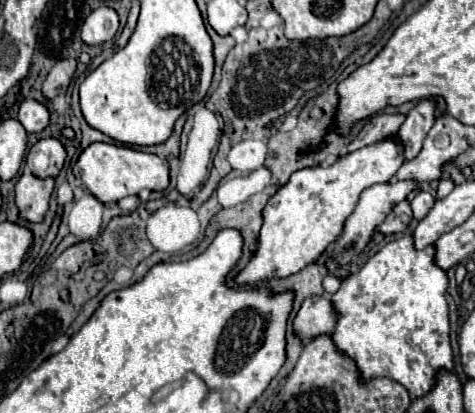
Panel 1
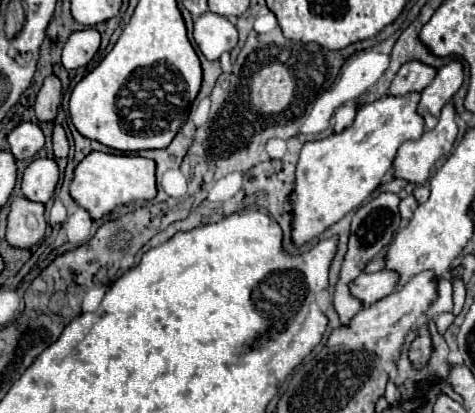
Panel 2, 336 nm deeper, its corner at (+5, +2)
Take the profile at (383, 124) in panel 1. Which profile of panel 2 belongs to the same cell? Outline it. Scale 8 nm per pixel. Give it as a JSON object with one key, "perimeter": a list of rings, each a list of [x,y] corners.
{"perimeter":[[[409,60],[405,62],[397,76],[393,78],[391,82],[391,88],[389,88],[389,94],[393,96],[403,96],[403,94],[409,94],[409,92],[421,92],[425,86],[429,86],[429,82],[435,78],[437,70],[419,62],[419,60]]]}

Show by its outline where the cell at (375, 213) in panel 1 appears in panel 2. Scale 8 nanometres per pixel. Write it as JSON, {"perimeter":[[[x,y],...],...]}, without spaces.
{"perimeter":[[[449,102],[441,110],[441,118],[433,130],[423,132],[417,140],[405,142],[395,158],[395,178],[403,178],[411,184],[425,184],[433,164],[453,148],[459,132],[455,118],[455,106]]]}

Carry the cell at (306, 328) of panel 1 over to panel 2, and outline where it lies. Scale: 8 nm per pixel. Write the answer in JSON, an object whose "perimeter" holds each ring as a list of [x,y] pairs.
{"perimeter":[[[379,270],[373,274],[363,272],[355,282],[349,284],[351,294],[359,300],[363,300],[363,304],[373,304],[385,296],[389,296],[399,284],[399,274],[395,270]]]}

